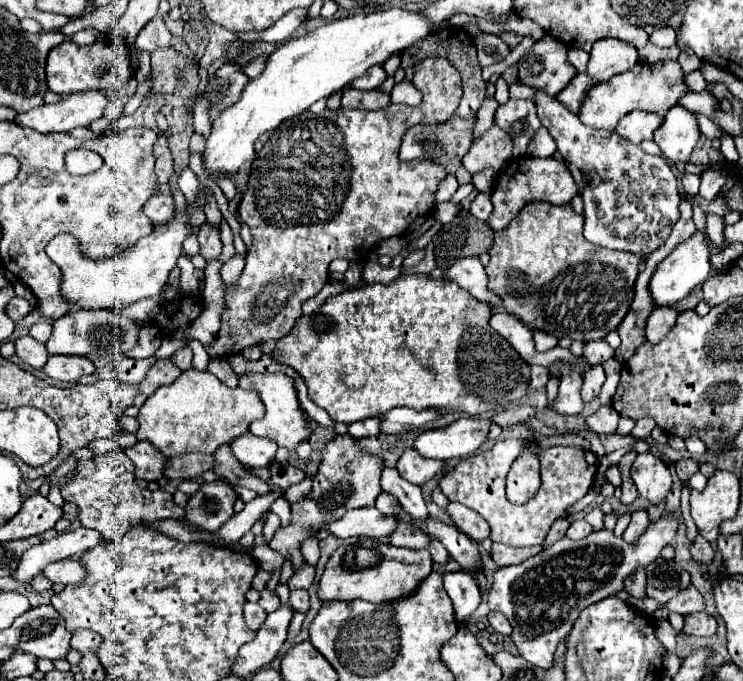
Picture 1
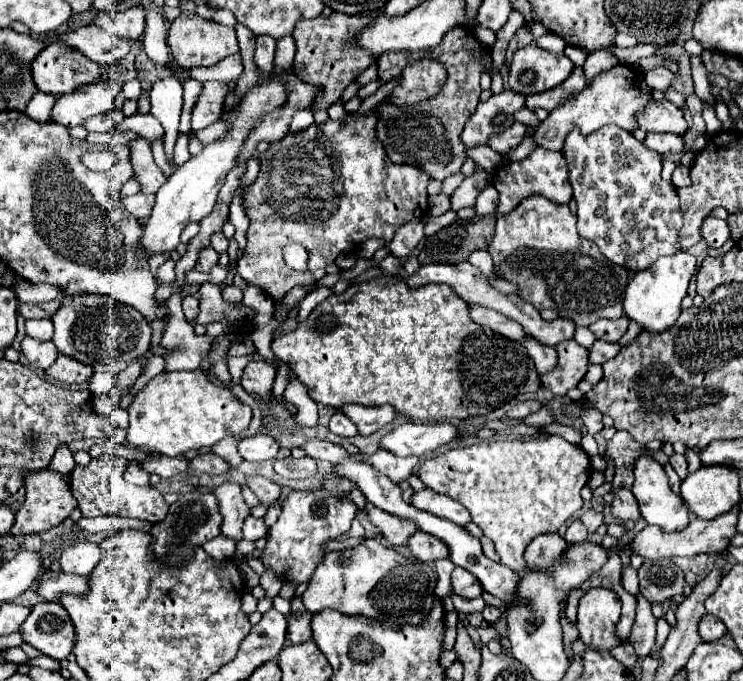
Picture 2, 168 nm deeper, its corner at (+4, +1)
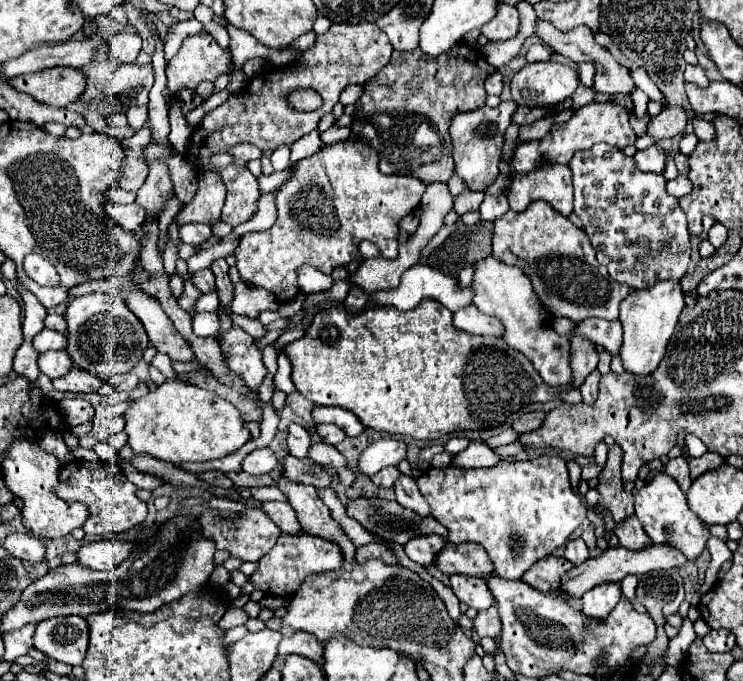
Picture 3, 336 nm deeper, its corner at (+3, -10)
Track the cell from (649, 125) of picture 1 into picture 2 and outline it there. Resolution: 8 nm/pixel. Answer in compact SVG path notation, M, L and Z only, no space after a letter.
M666 98L664 100L650 100L650 104L642 112L638 112L636 118L638 118L640 128L646 132L684 134L688 130L682 110Z

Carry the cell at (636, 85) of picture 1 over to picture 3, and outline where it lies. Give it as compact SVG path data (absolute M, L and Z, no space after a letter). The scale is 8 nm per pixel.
M615 93L611 97L611 101L605 101L605 103L583 105L571 115L569 121L553 125L551 131L543 139L529 141L529 143L523 143L521 147L517 147L517 151L511 159L511 169L513 169L513 173L527 173L527 171L535 169L541 161L567 165L575 151L591 149L595 143L609 143L609 145L615 145L617 149L625 149L627 145L633 145L637 139L635 131L629 123L631 115L633 115L633 99L631 99L631 95L623 95L623 93Z

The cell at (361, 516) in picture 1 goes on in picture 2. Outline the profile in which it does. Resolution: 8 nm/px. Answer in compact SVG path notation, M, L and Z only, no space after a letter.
M372 504L366 506L366 512L370 516L370 522L380 530L380 534L392 544L392 546L406 546L408 538L418 532L418 526L414 520L406 520L394 514L386 514Z

